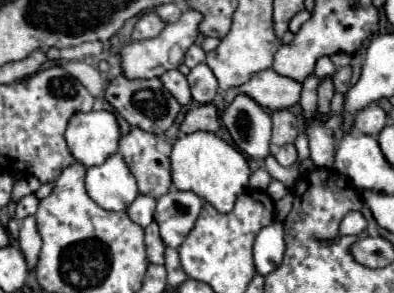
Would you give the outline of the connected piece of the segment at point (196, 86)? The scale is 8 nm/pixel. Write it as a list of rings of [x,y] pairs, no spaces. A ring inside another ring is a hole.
[[[197,64],[189,72],[187,80],[189,80],[191,94],[193,94],[195,102],[199,102],[199,104],[213,102],[213,98],[217,94],[217,80],[215,80],[215,76],[207,64]]]

